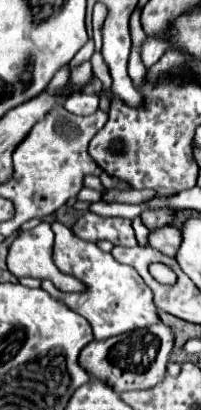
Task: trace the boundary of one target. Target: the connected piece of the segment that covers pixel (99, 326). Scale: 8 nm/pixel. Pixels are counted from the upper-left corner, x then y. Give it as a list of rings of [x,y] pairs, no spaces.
[[[58,221],[52,223],[52,231],[56,235],[56,239],[54,239],[56,267],[62,273],[68,273],[68,275],[74,275],[76,279],[82,279],[82,283],[88,285],[88,291],[86,293],[62,293],[50,281],[42,281],[42,289],[50,297],[62,301],[72,311],[82,315],[92,325],[94,337],[98,341],[120,335],[120,333],[128,333],[128,331],[134,331],[140,327],[150,327],[160,321],[158,309],[152,301],[152,293],[134,269],[118,263],[110,253],[104,253],[102,249],[98,249],[96,243],[76,239],[72,229],[64,227]]]

